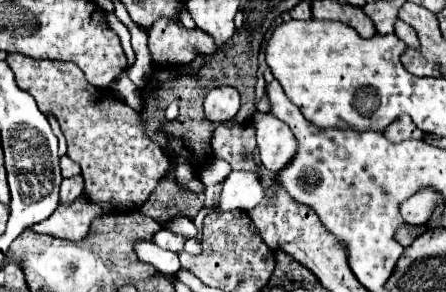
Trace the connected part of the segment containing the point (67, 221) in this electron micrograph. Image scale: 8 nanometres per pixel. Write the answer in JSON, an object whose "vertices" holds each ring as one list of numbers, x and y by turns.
{"vertices":[[78,197,78,201,74,201,74,205,60,205,46,221,40,221,38,225,32,225,32,229,36,233,44,233,44,235,52,235,58,239,68,239,68,241,82,241,90,229,90,223,96,217,108,215,110,209,98,209,94,205,90,205,88,201,84,201,82,197]]}

